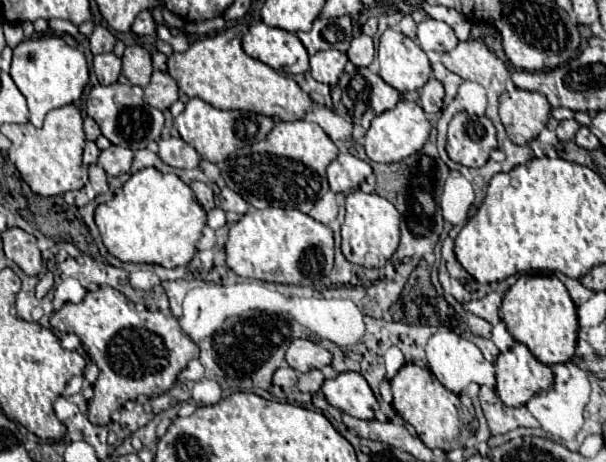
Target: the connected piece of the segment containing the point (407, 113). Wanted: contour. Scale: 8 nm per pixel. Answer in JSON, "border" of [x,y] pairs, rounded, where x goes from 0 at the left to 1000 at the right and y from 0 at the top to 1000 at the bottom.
{"border":[[[662,216],[649,238],[625,247],[612,264],[612,277],[606,281],[606,290],[599,299],[599,320],[609,338],[609,346],[616,346],[616,351],[662,351],[675,333],[685,333],[688,325],[695,325],[695,316],[708,299],[708,286],[711,286],[711,268],[701,255],[698,234],[685,221]]]}

